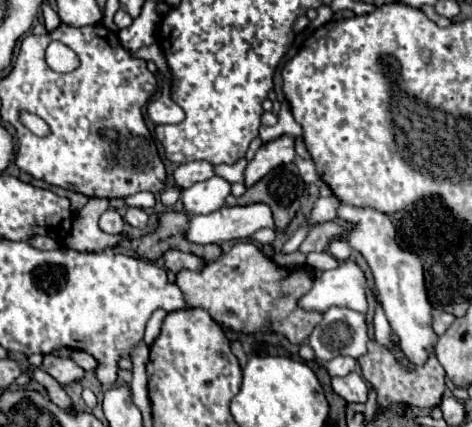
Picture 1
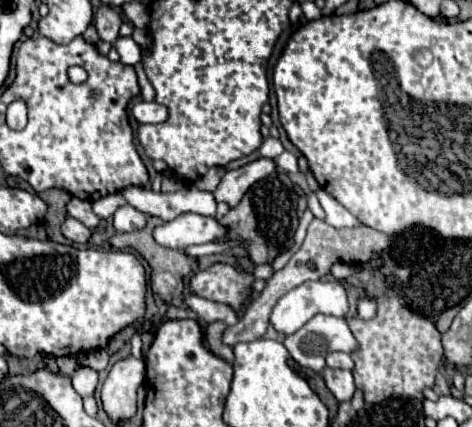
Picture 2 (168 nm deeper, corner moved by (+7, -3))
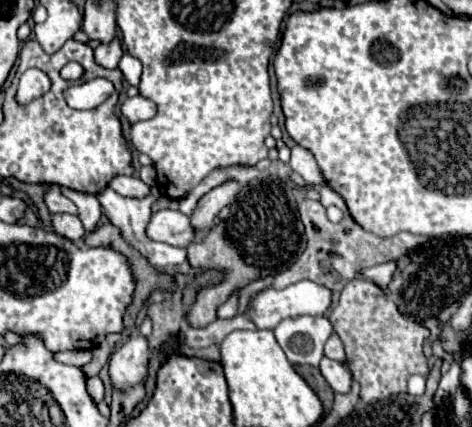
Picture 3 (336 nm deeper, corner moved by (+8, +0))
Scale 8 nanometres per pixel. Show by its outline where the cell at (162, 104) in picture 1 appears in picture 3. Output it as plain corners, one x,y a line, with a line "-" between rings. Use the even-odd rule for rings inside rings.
136,95
136,97
128,97
124,103
122,103
122,115
130,121
130,123
138,123
138,121
146,121
146,119
152,119
156,115
156,105
142,97
142,95

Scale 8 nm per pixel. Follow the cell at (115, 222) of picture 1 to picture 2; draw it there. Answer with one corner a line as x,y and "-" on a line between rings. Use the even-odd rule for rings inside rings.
71,198
71,202
67,204
67,212
69,212
69,216
81,220
87,228
97,228
101,224
101,218
91,210
91,202
87,202
87,200

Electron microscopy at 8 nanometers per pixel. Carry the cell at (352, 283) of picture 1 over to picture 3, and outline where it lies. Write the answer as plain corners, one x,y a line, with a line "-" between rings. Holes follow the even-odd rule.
298,281
294,285
288,285
286,289
266,289
260,291
248,305
248,315
250,321
258,327
258,329
274,329
282,319
288,317
298,317
298,315
324,315
326,309
330,307
330,299
332,293
330,289
316,285
312,281

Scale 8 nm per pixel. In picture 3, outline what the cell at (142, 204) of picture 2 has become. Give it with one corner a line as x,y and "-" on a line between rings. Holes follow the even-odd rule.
118,175
108,183
110,189
114,189
116,193
124,195
124,197
146,197
148,195
148,185
142,183
138,177
128,177
128,175

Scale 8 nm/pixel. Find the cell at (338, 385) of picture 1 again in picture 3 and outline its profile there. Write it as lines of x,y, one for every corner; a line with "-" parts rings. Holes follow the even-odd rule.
324,357
320,361
320,371
324,375
324,379
328,381
328,385
336,391
336,393
348,393
350,391
350,383
352,377
346,371
346,367
340,361
332,361
328,357

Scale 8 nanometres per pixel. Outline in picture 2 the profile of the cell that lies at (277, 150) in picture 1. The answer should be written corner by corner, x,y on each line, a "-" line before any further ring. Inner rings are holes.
257,158
237,170
225,172
219,188
213,192
217,202
227,202
231,208
239,204
243,194
261,178
269,176
275,170
275,160
271,158

